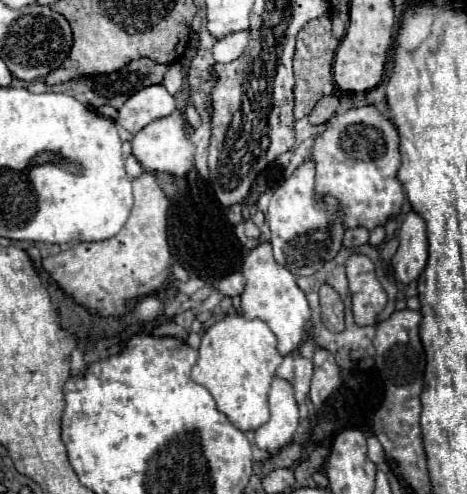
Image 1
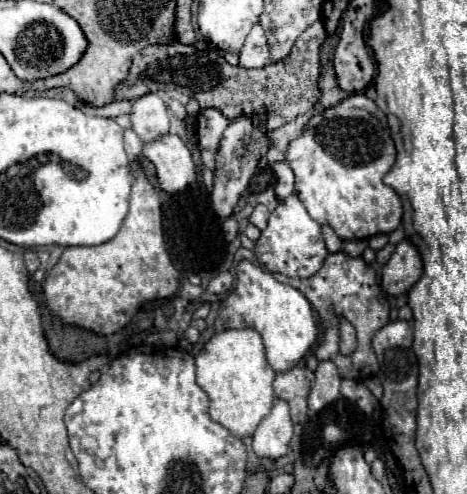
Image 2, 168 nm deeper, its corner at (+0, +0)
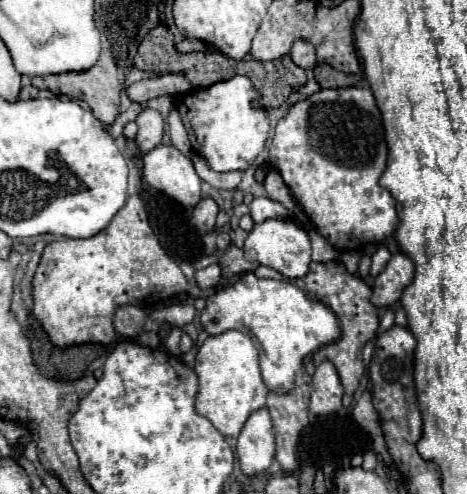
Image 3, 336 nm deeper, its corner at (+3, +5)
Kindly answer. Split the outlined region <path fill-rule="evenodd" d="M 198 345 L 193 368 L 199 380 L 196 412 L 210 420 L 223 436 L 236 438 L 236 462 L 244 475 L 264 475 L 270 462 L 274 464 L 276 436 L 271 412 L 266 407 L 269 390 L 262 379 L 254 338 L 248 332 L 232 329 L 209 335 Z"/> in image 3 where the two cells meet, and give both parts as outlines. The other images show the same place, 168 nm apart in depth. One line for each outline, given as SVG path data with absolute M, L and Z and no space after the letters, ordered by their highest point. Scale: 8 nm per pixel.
M233 329L209 335L198 345L193 368L199 380L196 412L210 420L223 436L237 438L246 420L256 410L266 407L267 403L269 390L262 379L258 347L251 334Z
M268 407L256 410L246 420L234 444L236 462L244 475L264 475L264 470L274 464L276 436Z

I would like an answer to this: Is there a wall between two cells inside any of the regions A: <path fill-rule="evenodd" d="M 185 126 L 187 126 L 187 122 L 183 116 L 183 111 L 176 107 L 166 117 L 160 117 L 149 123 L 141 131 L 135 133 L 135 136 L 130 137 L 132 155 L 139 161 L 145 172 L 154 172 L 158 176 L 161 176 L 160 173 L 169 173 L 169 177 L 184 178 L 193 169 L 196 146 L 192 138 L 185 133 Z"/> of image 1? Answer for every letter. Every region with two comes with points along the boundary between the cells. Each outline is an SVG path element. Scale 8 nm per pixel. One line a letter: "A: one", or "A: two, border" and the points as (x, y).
A: one

